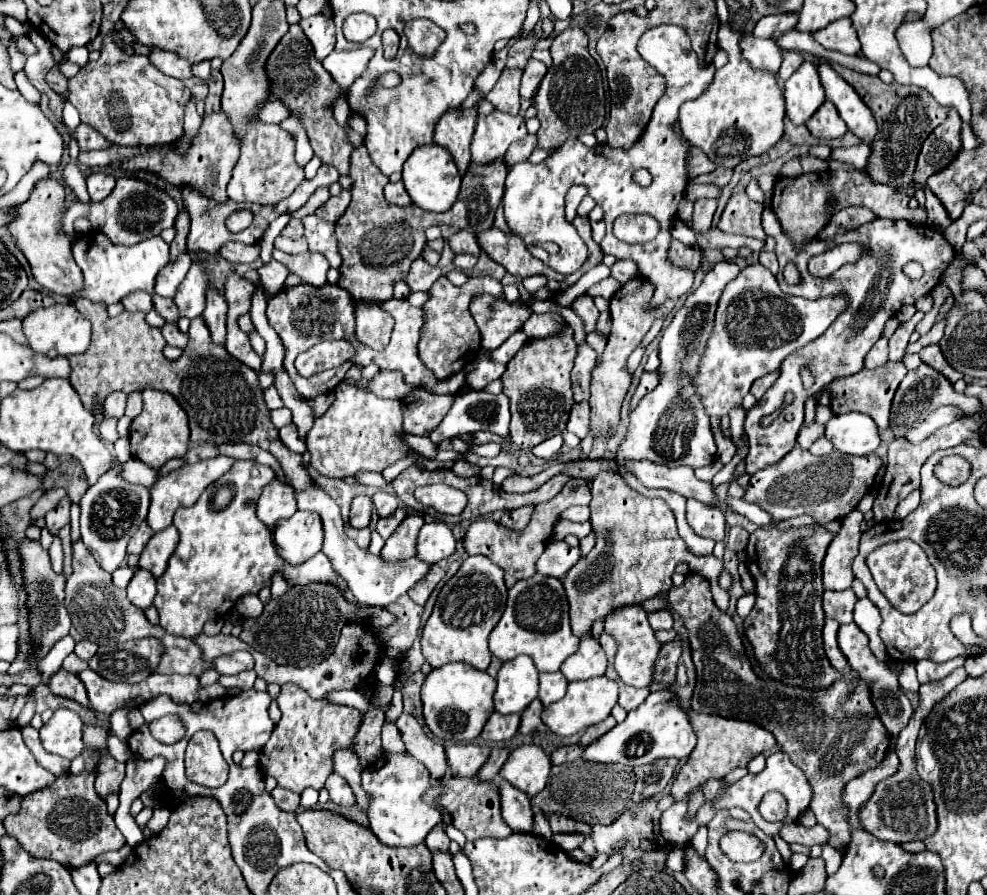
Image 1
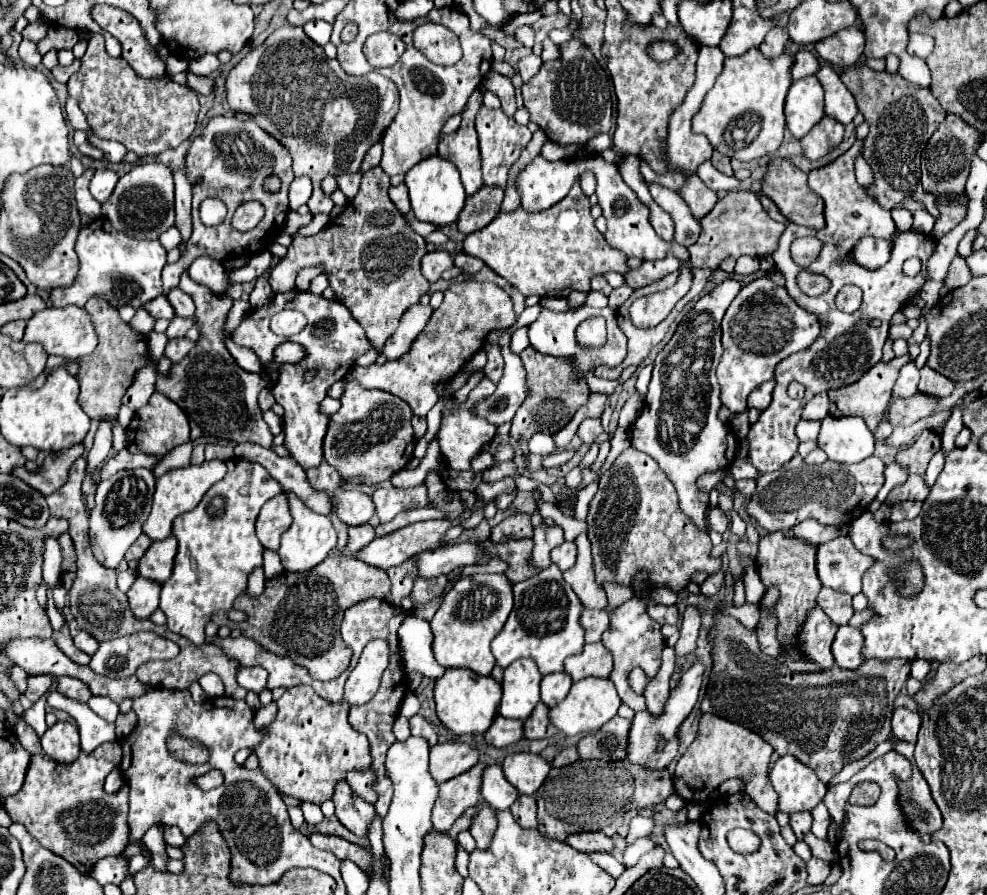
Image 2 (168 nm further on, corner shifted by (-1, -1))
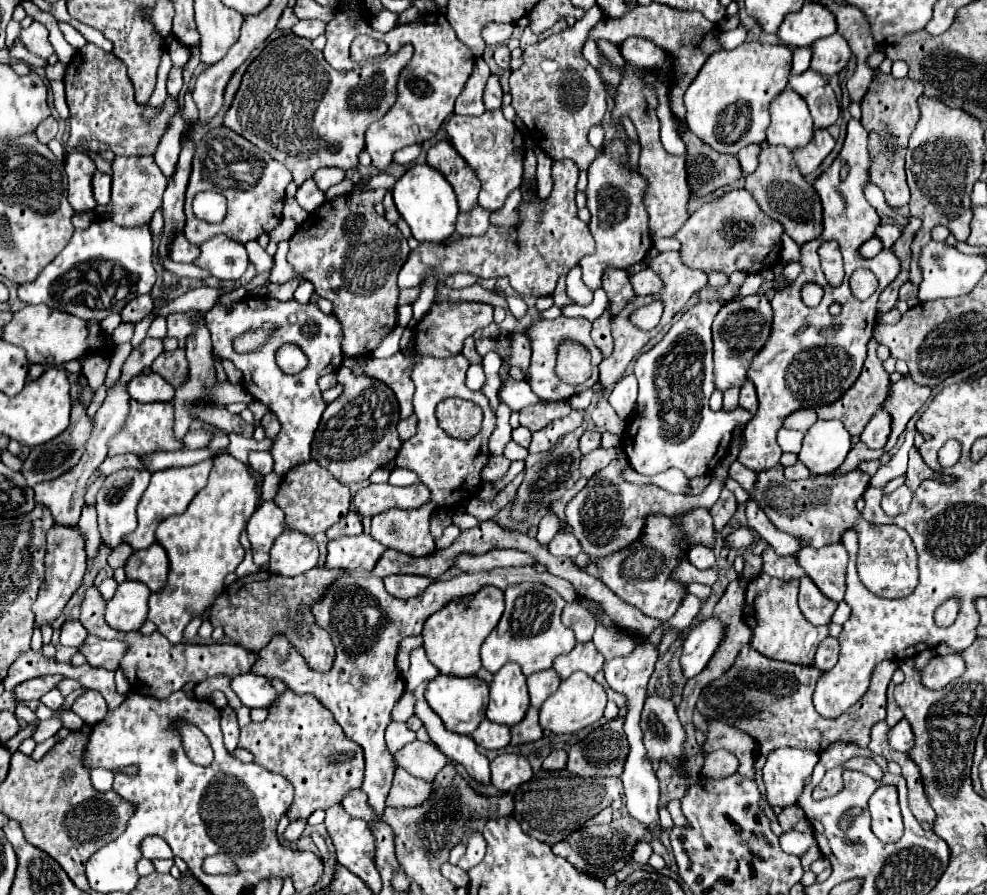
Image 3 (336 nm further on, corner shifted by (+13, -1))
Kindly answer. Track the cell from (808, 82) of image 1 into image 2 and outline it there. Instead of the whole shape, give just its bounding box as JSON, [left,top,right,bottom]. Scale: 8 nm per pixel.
[784,76,824,138]

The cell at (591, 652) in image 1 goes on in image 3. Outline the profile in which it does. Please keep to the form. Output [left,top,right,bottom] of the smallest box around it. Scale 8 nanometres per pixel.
[554,642,604,678]

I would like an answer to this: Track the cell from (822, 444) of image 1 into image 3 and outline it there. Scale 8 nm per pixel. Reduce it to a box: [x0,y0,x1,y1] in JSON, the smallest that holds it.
[784,462,810,480]

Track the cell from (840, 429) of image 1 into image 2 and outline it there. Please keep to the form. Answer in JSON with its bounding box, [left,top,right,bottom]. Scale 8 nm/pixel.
[818,418,874,462]

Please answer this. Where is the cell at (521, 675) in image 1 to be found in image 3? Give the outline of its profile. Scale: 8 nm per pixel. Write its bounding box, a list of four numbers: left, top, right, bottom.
[486,664,530,726]

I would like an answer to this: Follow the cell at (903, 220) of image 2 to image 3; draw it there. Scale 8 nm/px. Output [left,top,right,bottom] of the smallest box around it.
[858,236,882,258]

